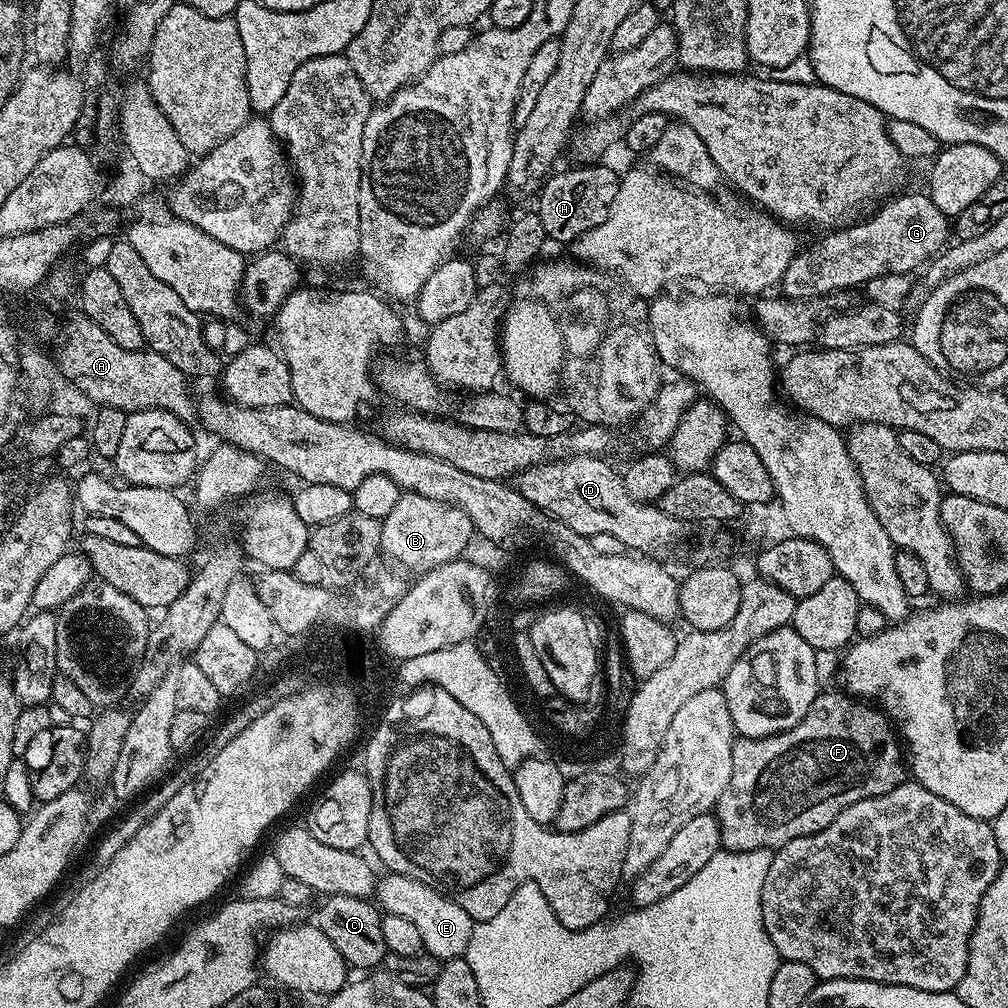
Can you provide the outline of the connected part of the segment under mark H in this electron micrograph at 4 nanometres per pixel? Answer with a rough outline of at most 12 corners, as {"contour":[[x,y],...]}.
{"contour":[[588,162],[538,193],[548,240],[571,245],[606,222],[621,173]]}

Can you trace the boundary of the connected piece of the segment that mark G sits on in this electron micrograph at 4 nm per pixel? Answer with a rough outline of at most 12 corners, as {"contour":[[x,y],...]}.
{"contour":[[893,195],[801,247],[783,295],[811,302],[923,269],[950,220]]}

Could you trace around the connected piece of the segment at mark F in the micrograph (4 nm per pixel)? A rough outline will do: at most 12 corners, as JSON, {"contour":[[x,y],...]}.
{"contour":[[821,691],[733,743],[721,849],[773,850],[905,783],[892,721]]}

